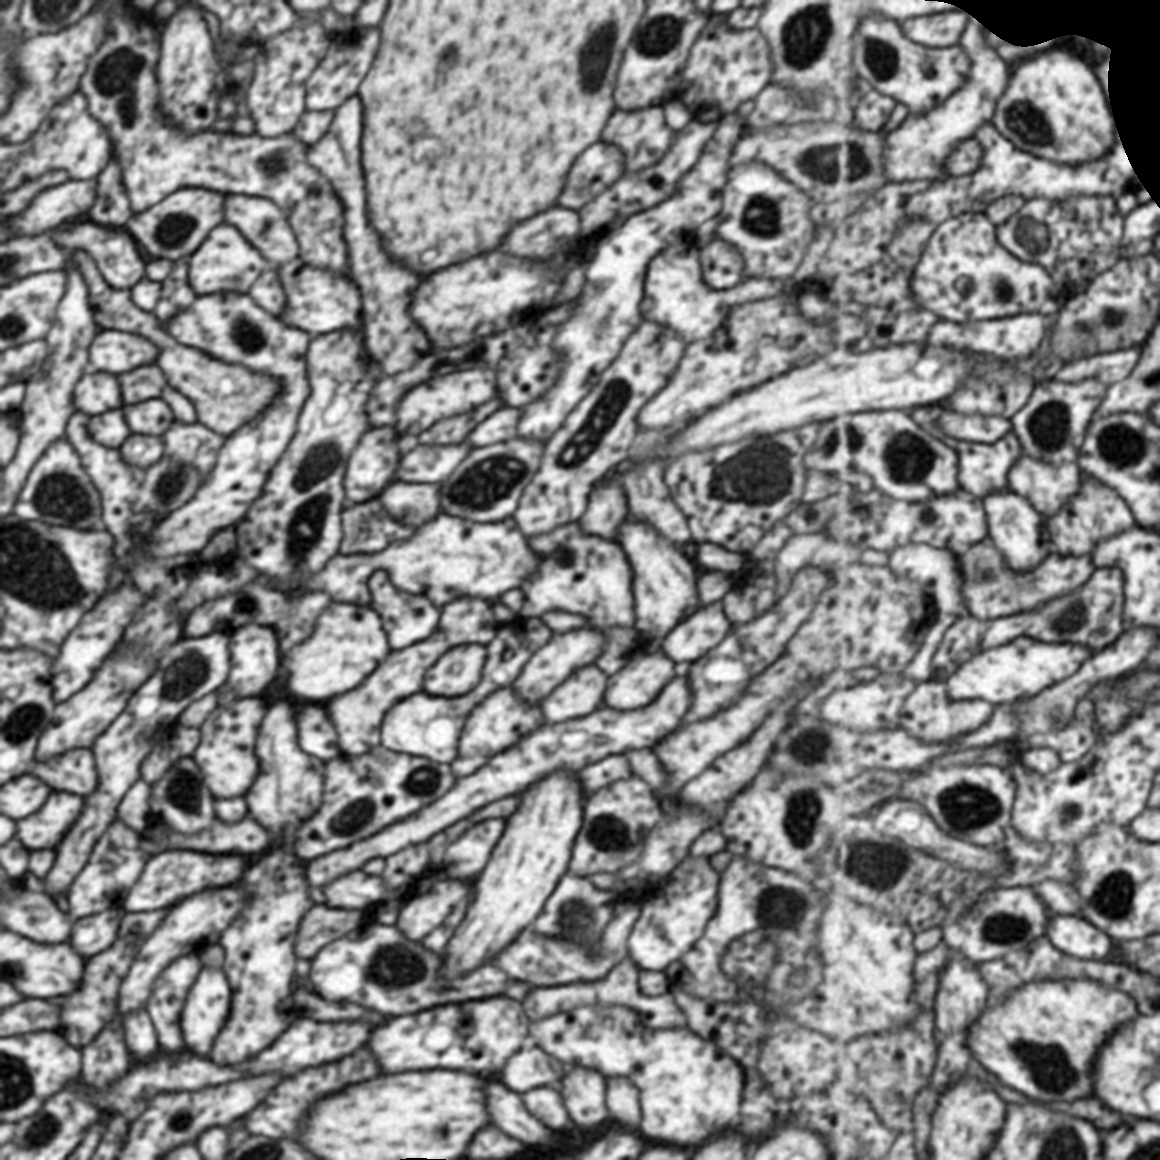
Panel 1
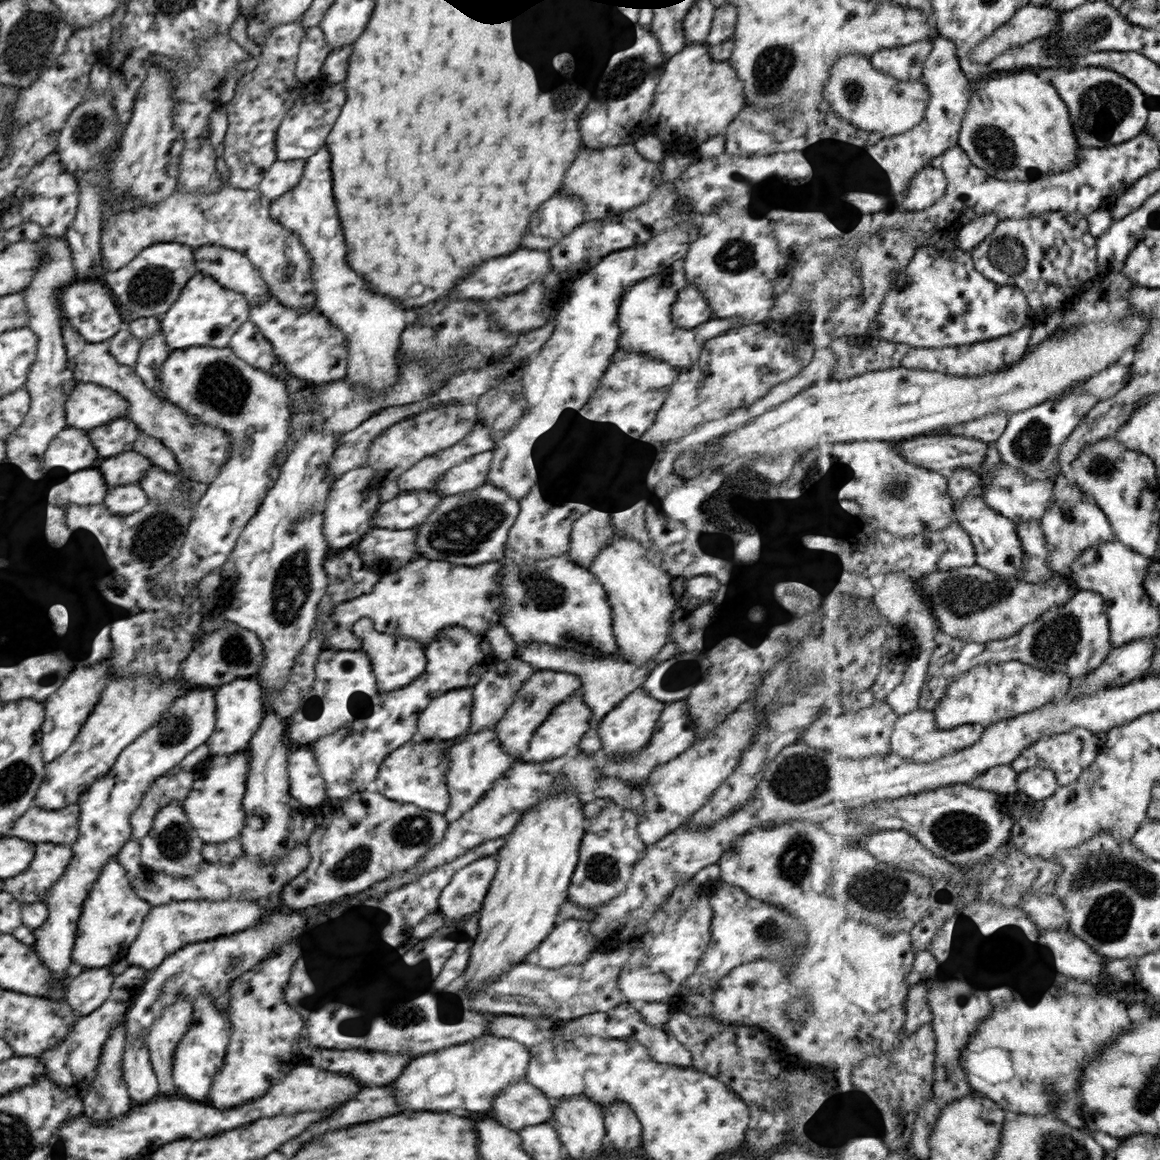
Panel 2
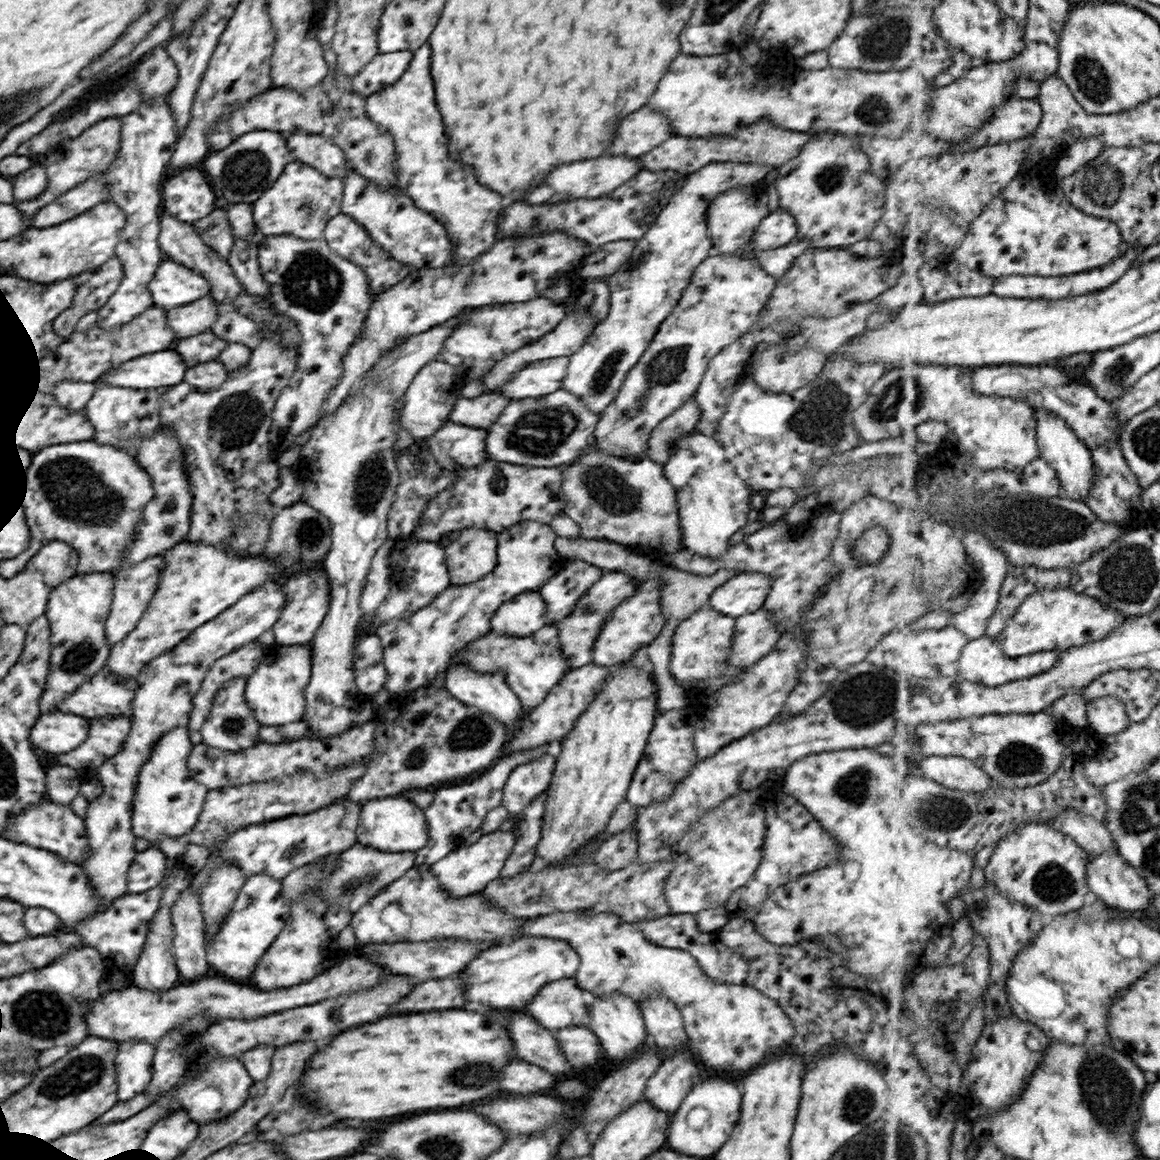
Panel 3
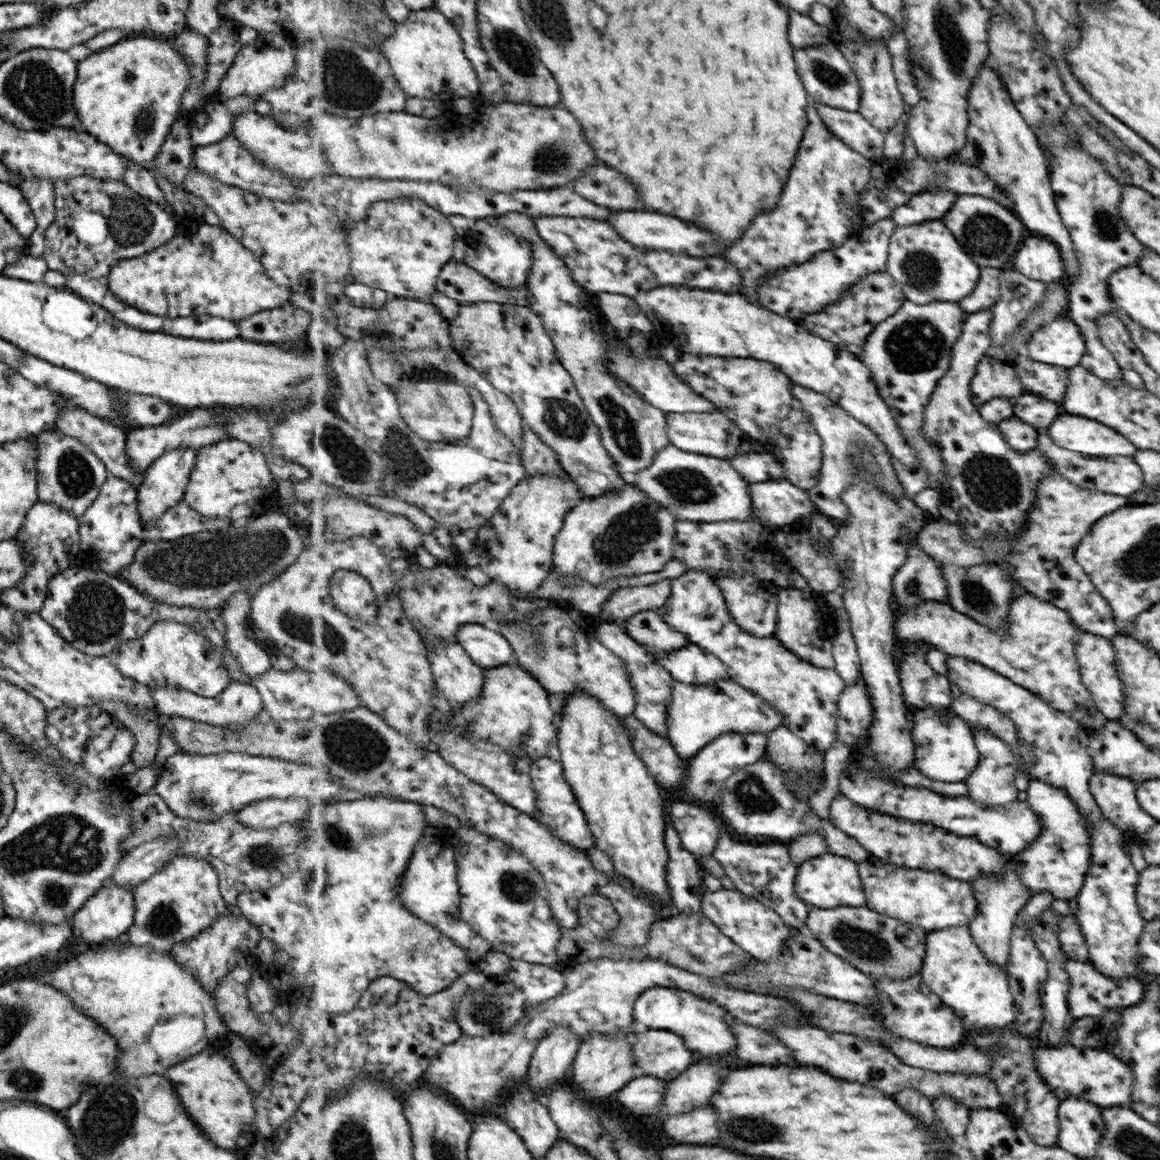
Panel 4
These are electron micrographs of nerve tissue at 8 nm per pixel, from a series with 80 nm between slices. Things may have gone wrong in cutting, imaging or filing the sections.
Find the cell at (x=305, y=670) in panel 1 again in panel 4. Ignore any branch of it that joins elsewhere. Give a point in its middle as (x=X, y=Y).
(x=808, y=625)

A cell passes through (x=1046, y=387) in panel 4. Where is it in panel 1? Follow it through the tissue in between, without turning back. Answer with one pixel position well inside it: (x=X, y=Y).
(x=145, y=383)

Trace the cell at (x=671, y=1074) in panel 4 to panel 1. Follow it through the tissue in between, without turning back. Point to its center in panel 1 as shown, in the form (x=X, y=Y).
(x=528, y=1068)

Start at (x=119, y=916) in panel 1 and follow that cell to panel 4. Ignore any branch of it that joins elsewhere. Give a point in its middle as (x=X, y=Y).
(x=1073, y=944)

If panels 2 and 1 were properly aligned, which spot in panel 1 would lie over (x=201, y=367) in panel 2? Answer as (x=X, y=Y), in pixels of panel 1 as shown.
(x=222, y=315)

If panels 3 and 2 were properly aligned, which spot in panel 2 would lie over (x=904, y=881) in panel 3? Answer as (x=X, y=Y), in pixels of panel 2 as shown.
(x=848, y=957)

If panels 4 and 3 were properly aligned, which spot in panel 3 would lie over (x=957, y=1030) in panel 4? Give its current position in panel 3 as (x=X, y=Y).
(x=255, y=969)

